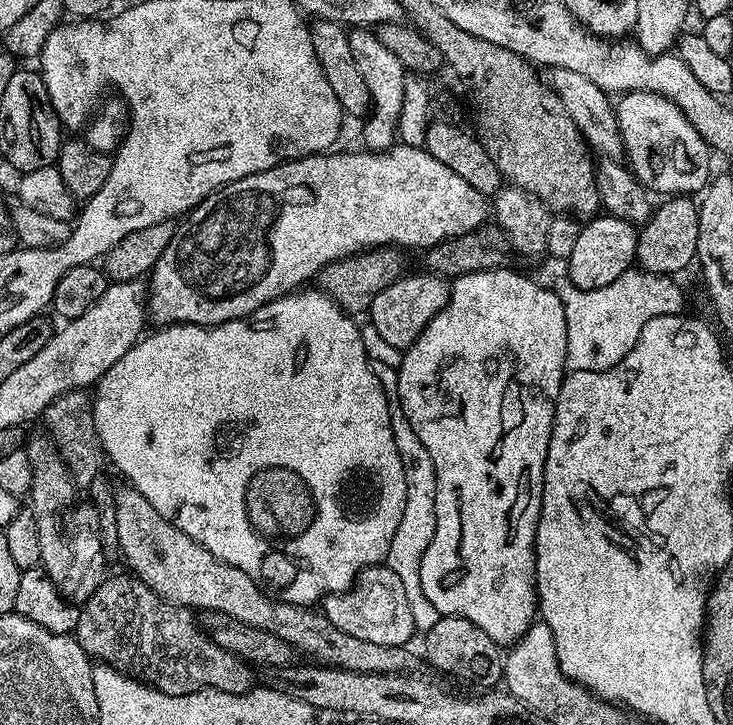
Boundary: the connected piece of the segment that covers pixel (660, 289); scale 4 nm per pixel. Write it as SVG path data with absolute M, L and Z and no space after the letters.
M633 266L623 271L609 286L599 287L598 290L584 291L574 286L566 274L560 274L551 281L550 287L562 302L566 321L570 322L567 332L582 332L582 340L596 340L596 372L600 372L602 369L614 367L634 348L638 335L650 318L679 315L685 309L684 294L676 282L671 276L654 275Z

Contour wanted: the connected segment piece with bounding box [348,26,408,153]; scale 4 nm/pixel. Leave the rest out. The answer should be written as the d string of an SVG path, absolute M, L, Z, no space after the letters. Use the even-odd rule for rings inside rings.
M353 27L348 32L350 50L354 57L354 64L361 71L365 79L366 88L370 90L372 107L367 118L363 121L362 130L363 144L369 151L383 152L395 145L399 120L404 98L405 82L408 71L398 62L392 50L386 50L386 46L374 32L362 27Z

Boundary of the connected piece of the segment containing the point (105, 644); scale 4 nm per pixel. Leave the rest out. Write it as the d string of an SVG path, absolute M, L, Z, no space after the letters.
M105 579L79 609L74 635L88 657L171 696L206 688L230 694L249 691L249 665L211 640L189 609L166 602L145 584L127 579Z

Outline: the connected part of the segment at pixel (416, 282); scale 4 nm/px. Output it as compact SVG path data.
M421 270L417 276L405 274L395 280L378 298L374 298L370 309L370 322L380 335L379 343L389 344L392 348L407 350L422 334L422 330L448 302L450 284L445 277Z

